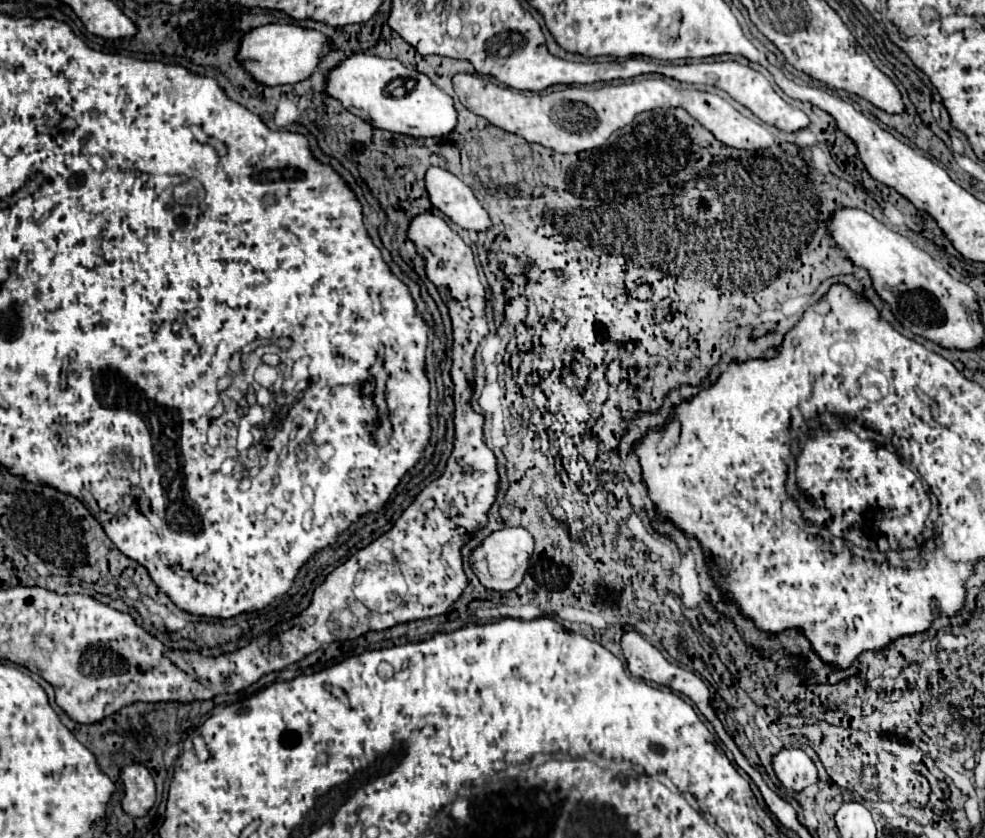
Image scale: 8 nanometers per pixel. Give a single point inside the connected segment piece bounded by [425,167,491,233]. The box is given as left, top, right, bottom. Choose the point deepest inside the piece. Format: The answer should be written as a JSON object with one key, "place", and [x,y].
{"place":[447,192]}

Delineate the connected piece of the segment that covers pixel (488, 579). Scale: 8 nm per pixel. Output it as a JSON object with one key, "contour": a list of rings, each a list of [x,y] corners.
{"contour":[[[505,527],[501,531],[491,533],[481,547],[471,553],[471,567],[479,581],[491,591],[511,591],[515,589],[529,567],[529,559],[533,555],[533,537],[523,527]]]}

